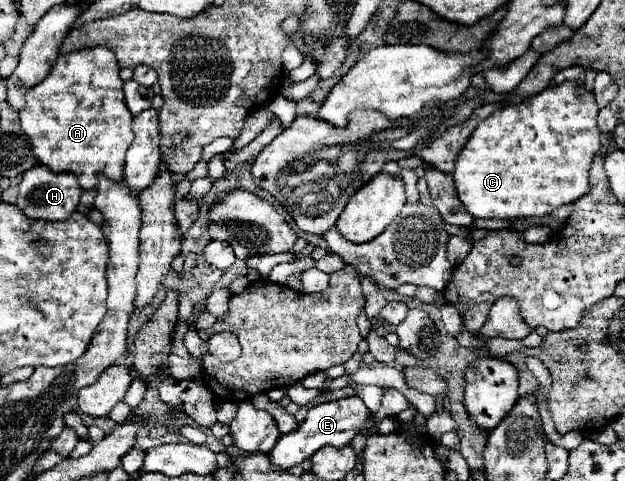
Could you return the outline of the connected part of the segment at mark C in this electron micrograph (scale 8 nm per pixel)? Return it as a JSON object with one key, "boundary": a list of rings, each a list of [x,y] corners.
{"boundary":[[[567,80],[559,86],[549,86],[541,94],[527,98],[521,104],[511,104],[495,110],[471,134],[467,146],[457,156],[453,180],[459,200],[473,218],[525,218],[547,216],[563,204],[571,204],[589,192],[589,166],[601,150],[601,132],[597,126],[599,106],[595,94],[585,86]]]}

